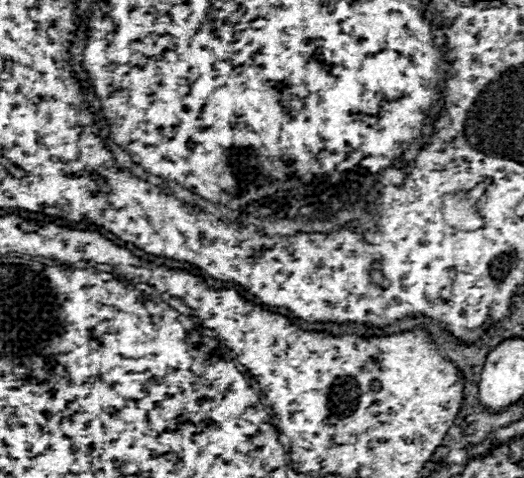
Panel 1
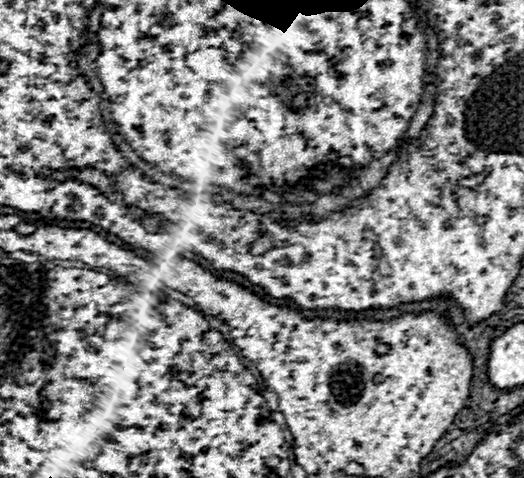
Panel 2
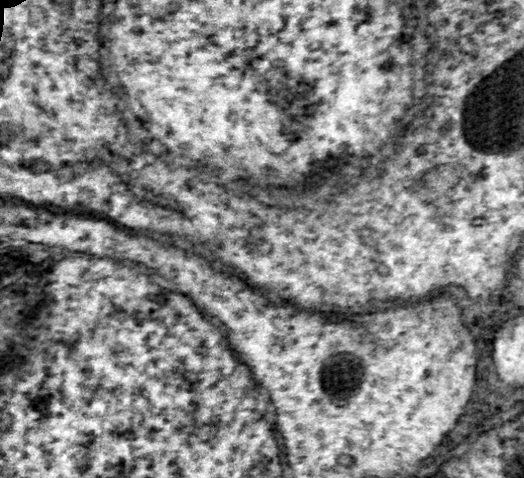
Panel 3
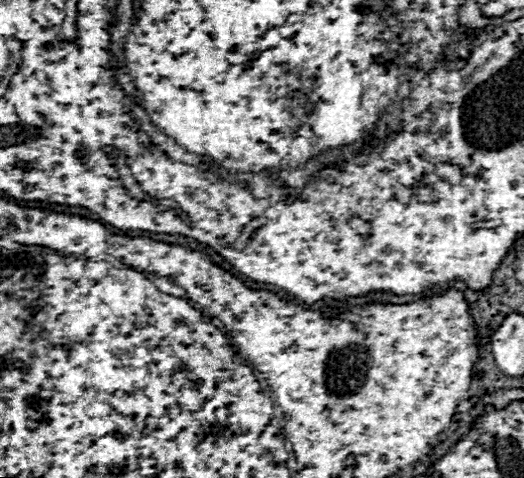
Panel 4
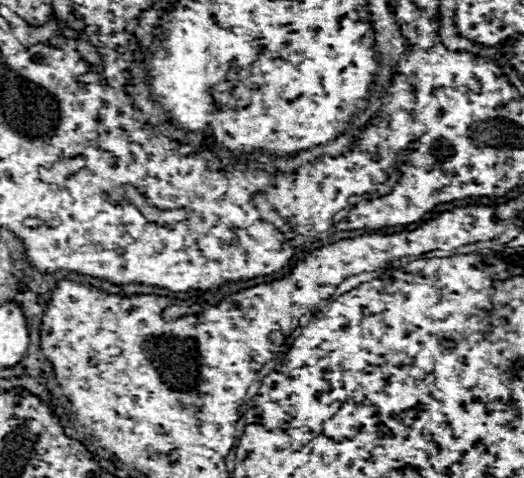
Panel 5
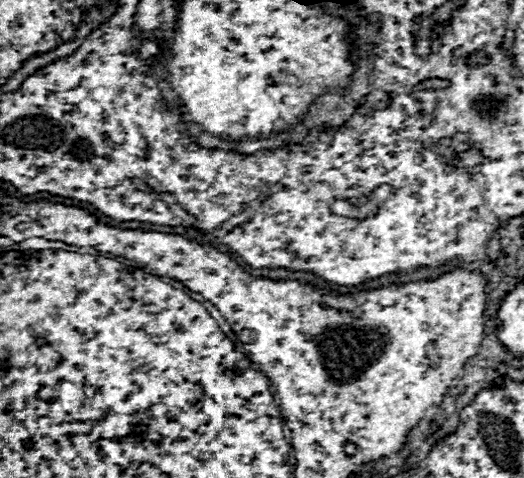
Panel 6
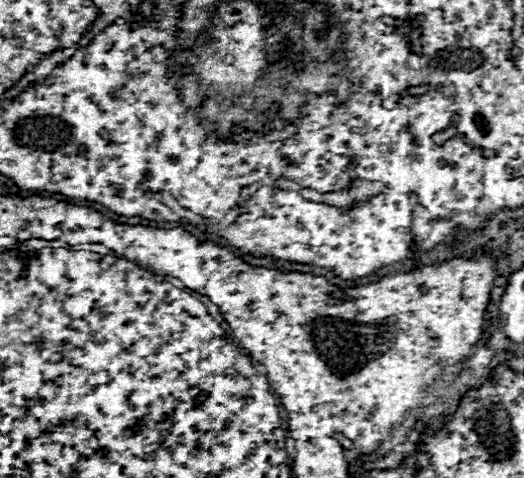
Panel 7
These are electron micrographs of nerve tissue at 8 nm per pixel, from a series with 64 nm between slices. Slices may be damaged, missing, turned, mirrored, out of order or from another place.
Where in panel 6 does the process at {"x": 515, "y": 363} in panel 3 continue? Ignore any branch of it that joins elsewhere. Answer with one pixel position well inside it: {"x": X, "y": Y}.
{"x": 519, "y": 324}

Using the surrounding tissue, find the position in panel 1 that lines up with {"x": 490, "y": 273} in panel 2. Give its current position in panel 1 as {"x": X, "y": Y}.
{"x": 487, "y": 278}

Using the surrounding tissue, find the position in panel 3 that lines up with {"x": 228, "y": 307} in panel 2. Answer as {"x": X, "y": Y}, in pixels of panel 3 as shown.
{"x": 226, "y": 310}

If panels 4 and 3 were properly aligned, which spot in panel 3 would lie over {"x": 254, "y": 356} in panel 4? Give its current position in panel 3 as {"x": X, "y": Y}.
{"x": 252, "y": 354}

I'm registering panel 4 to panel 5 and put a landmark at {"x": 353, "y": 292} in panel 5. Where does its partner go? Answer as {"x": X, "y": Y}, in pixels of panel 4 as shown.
{"x": 170, "y": 292}

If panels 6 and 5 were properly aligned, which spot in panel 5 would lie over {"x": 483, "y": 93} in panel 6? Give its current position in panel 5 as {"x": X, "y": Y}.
{"x": 40, "y": 93}

